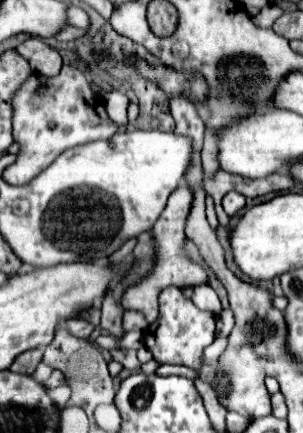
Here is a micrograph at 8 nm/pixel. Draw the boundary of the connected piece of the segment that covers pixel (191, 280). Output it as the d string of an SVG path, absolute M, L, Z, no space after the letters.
M188 184L178 186L170 194L166 210L162 212L162 216L156 220L156 224L150 230L150 234L154 238L154 266L152 266L152 270L148 270L148 274L142 280L138 280L130 288L126 288L122 294L122 306L126 310L144 312L148 322L156 320L156 316L158 316L158 294L164 288L168 288L168 286L200 286L200 284L206 284L206 280L208 280L206 270L200 264L192 262L192 258L186 254L184 224L192 210L192 202L194 202L194 192Z

